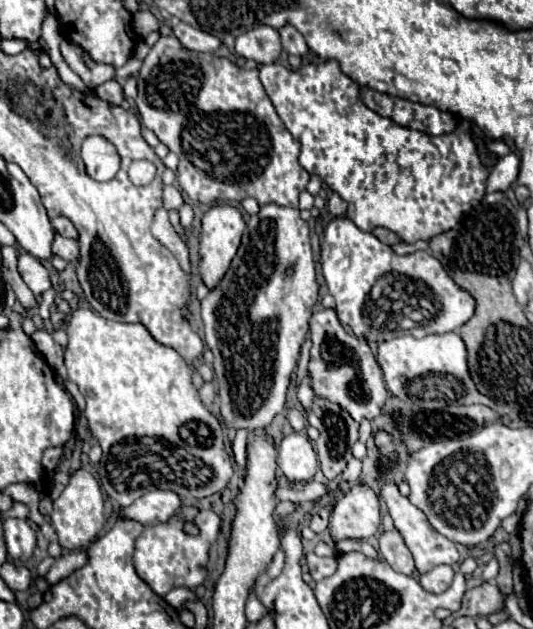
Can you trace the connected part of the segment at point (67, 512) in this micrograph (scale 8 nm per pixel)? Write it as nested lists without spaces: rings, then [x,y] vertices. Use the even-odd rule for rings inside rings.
[[[78,469],[76,473],[72,473],[70,483],[62,491],[62,495],[54,501],[54,511],[52,511],[50,519],[52,519],[52,525],[58,533],[58,543],[64,549],[76,551],[76,549],[88,547],[98,537],[98,533],[102,531],[102,527],[106,523],[106,519],[104,519],[104,497],[102,497],[98,481],[84,469]]]

